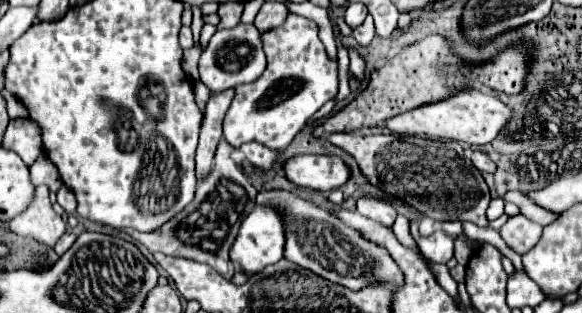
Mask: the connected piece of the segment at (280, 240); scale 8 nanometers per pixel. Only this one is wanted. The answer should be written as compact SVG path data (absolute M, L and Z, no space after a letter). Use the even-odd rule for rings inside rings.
M256 206L242 222L236 242L230 250L232 262L236 262L246 274L256 274L267 265L274 264L284 258L284 224L282 224L282 210L276 206ZM244 258L244 260L242 260Z

